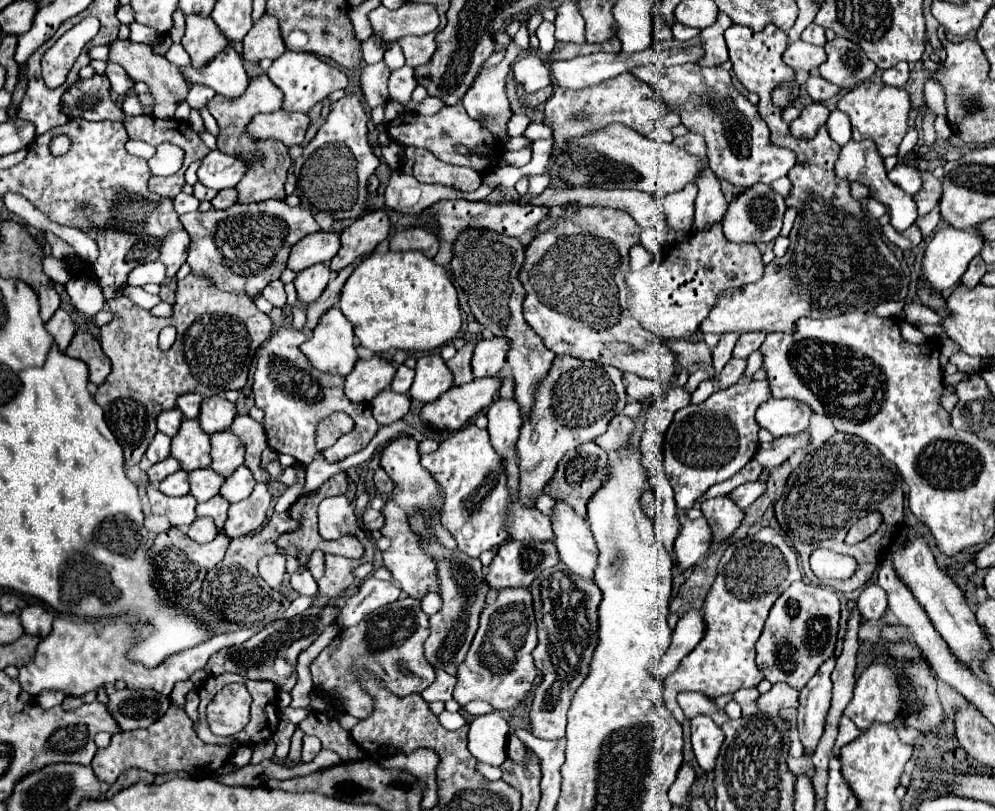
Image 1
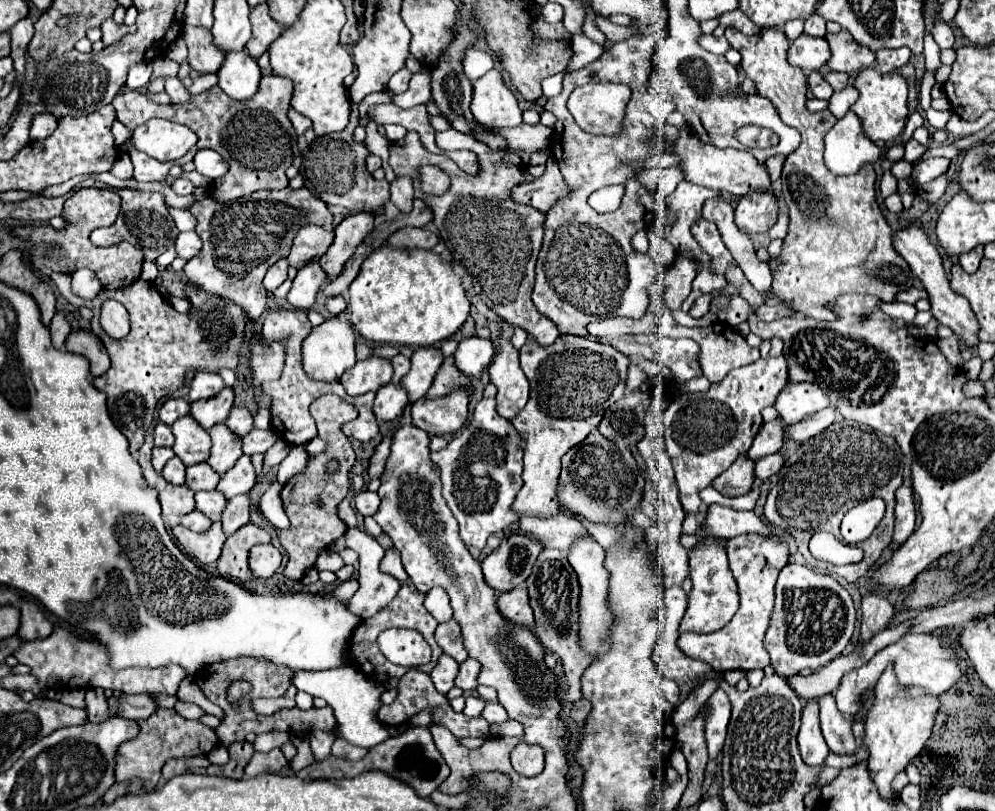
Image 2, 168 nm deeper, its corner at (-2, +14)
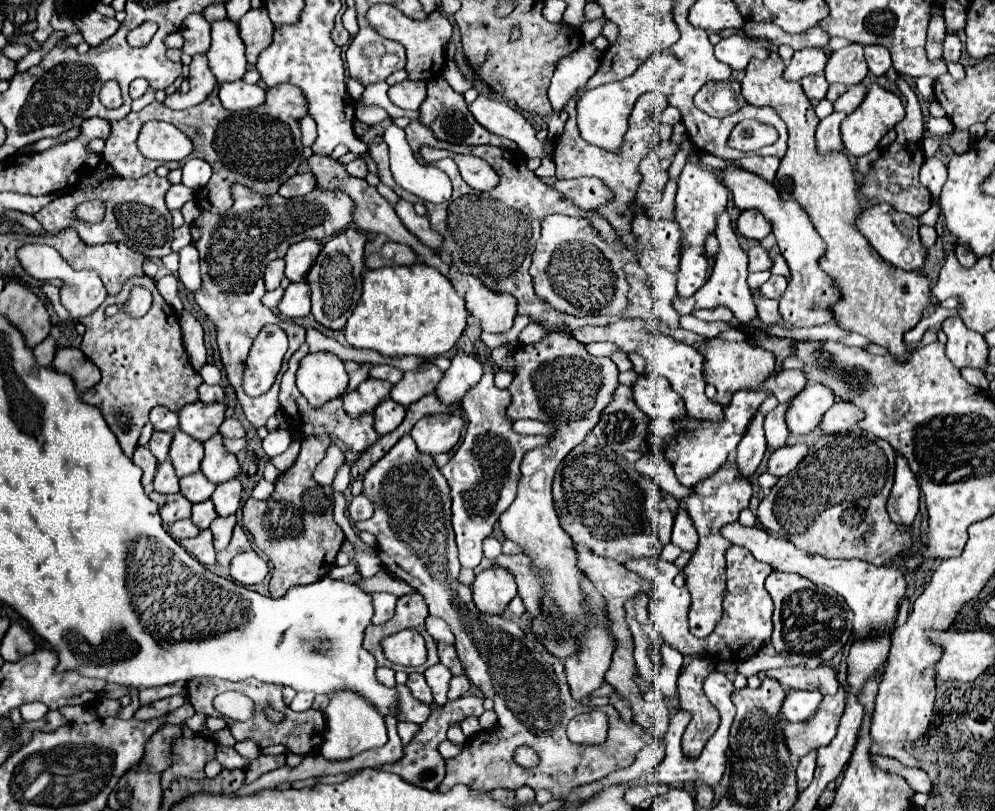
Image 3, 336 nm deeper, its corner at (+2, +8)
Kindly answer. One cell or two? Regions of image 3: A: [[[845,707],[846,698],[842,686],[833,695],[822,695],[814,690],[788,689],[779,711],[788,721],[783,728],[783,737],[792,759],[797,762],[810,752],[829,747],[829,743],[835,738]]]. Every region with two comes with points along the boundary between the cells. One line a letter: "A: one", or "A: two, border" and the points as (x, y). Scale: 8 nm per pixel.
A: two, border (822, 695), (816, 709), (803, 723), (788, 722)

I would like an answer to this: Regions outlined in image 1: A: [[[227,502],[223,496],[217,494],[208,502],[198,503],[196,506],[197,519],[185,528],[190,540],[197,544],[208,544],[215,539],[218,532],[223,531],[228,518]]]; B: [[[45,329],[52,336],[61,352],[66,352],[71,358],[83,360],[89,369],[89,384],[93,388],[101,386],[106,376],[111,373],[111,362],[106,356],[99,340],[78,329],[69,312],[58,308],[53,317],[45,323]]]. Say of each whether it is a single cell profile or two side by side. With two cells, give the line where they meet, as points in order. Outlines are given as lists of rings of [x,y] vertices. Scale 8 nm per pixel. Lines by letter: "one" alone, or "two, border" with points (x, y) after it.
A: two, border (198, 517), (205, 516), (209, 518), (218, 531)
B: two, border (78, 329), (72, 335), (65, 351)

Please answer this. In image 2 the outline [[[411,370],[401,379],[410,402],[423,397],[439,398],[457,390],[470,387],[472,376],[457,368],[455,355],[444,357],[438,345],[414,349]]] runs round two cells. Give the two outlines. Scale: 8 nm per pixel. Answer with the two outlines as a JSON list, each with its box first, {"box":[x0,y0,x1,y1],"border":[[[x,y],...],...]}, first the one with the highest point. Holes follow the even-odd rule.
[{"box":[401,345,444,403],"border":[[[438,345],[414,349],[411,355],[411,370],[401,379],[401,386],[407,392],[410,402],[415,403],[428,394],[436,374],[444,362]]]},{"box":[426,355,472,399],"border":[[[455,355],[446,356],[426,397],[431,399],[444,397],[458,388],[470,387],[471,381],[472,376],[464,374],[462,370],[457,368]]]}]

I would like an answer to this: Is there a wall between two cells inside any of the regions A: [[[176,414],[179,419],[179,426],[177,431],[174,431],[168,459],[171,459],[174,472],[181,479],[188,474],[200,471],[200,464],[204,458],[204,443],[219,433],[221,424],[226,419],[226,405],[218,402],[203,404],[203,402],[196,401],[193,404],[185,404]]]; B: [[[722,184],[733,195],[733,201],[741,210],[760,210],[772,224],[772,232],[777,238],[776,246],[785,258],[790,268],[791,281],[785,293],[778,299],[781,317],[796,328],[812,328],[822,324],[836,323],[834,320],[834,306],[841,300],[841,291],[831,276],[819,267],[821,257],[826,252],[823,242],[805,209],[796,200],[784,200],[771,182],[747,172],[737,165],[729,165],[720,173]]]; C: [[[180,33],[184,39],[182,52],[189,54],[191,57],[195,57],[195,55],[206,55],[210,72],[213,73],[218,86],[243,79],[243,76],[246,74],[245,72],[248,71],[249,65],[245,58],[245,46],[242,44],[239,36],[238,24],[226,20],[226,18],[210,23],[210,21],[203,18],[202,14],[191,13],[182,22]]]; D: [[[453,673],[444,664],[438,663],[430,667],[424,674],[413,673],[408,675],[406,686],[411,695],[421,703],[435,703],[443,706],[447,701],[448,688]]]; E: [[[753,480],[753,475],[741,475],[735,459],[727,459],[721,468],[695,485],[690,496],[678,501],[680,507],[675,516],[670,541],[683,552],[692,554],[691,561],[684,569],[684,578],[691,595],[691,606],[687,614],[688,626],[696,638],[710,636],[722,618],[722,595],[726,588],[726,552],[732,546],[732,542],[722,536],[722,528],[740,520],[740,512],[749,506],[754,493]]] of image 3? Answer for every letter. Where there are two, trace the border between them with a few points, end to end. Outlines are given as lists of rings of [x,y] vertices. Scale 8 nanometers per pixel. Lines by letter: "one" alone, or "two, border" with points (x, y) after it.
A: two, border (178, 429), (180, 428), (203, 443)
B: one
C: two, border (211, 23), (211, 41), (206, 54)
D: two, border (424, 674), (426, 683), (430, 688), (432, 702)
E: two, border (680, 507), (685, 510), (689, 522), (697, 533), (698, 542), (694, 554)

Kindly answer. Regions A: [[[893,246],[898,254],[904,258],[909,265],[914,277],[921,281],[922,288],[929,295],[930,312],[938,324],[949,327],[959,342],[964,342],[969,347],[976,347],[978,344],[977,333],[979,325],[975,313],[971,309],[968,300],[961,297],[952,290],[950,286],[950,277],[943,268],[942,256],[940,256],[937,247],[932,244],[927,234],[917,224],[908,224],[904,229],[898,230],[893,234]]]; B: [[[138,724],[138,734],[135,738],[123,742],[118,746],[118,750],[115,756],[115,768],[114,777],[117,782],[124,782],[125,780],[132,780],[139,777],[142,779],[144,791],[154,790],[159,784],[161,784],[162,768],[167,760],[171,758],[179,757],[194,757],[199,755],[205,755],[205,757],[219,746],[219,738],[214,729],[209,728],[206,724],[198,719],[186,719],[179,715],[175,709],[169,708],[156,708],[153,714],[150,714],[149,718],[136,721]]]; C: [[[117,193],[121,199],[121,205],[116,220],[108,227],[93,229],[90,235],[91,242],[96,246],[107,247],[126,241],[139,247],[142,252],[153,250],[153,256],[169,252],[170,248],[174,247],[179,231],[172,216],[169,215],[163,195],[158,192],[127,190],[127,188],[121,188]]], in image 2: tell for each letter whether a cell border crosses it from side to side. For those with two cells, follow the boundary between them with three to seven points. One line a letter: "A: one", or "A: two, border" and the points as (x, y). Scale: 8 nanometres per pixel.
A: one
B: one
C: one

